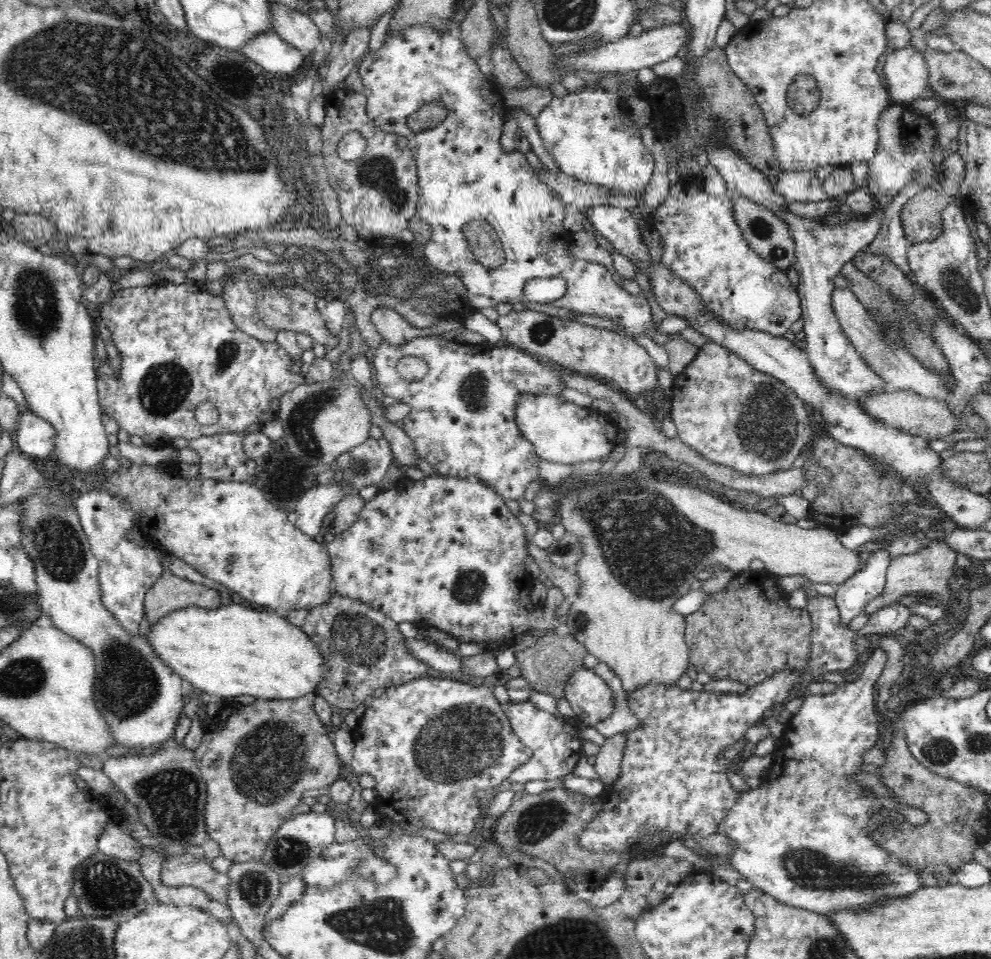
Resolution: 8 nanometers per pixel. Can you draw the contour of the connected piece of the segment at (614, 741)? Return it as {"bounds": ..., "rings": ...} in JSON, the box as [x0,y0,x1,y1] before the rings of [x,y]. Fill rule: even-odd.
{"bounds":[592,732,626,786],"rings":[[[626,732],[612,736],[592,759],[596,774],[605,786],[610,786],[618,778],[626,742]]]}

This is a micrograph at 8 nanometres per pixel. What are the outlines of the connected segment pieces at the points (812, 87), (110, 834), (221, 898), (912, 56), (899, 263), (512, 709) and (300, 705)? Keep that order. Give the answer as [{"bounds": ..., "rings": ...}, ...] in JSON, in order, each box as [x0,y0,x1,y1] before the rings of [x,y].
[{"bounds":[787,74,820,115],"rings":[[[808,74],[794,78],[787,90],[787,104],[798,115],[810,115],[819,106],[820,98],[816,79]]]},{"bounds":[98,823,141,862],"rings":[[[108,823],[98,837],[98,848],[104,854],[128,862],[138,861],[141,844],[122,829],[118,823]]]},{"bounds":[160,853,230,902],"rings":[[[182,853],[166,857],[162,864],[160,881],[166,886],[193,886],[203,890],[218,902],[227,902],[230,879],[226,873],[212,868],[206,857]]]},{"bounds":[882,46,930,104],"rings":[[[912,46],[896,48],[894,53],[886,56],[882,78],[886,78],[891,101],[906,104],[922,97],[924,88],[930,87],[925,62],[924,54]]]},{"bounds":[862,174,930,298],"rings":[[[914,174],[914,180],[895,196],[891,202],[884,206],[884,214],[882,214],[881,227],[876,238],[862,250],[862,255],[870,255],[870,257],[878,257],[884,255],[888,259],[892,260],[892,263],[896,265],[904,276],[907,276],[911,282],[917,288],[917,292],[928,298],[930,292],[924,287],[916,284],[912,271],[909,267],[909,261],[907,260],[907,250],[909,249],[910,242],[905,238],[901,210],[902,207],[915,195],[918,191],[922,190],[921,186],[917,183],[915,178],[917,174]]]},{"bounds":[505,701,583,784],"rings":[[[530,701],[510,703],[505,709],[514,735],[522,745],[531,749],[532,758],[510,773],[510,782],[526,784],[532,780],[554,780],[574,772],[578,760],[583,756],[582,738],[579,728],[566,721],[565,717],[556,717],[550,712],[538,709]]]},{"bounds":[194,693,341,862],"rings":[[[308,693],[297,699],[261,699],[257,698],[252,704],[240,705],[234,710],[234,714],[228,716],[228,720],[224,722],[223,728],[214,730],[214,728],[207,729],[199,746],[194,750],[195,759],[199,769],[202,773],[202,778],[206,781],[206,808],[204,810],[204,820],[206,823],[206,831],[208,831],[209,838],[216,840],[220,846],[220,854],[229,858],[234,862],[261,862],[272,836],[276,834],[276,830],[282,826],[282,823],[290,819],[290,812],[302,802],[305,793],[318,793],[319,791],[326,791],[331,784],[334,784],[340,777],[341,761],[338,758],[337,752],[332,736],[326,733],[328,727],[319,719],[314,708],[315,693]]]}]

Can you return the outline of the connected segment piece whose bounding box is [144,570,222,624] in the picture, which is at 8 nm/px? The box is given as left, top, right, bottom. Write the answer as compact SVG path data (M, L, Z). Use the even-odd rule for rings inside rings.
M164 570L146 594L144 614L150 624L154 624L165 614L189 606L215 609L222 604L220 593L220 590L190 582Z

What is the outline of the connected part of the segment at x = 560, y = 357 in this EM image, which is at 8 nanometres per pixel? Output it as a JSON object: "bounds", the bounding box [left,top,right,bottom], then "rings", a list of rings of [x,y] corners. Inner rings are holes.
{"bounds":[496,309,663,397],"rings":[[[530,309],[519,312],[512,310],[506,315],[500,315],[496,324],[501,329],[505,344],[549,360],[570,372],[575,371],[587,377],[602,376],[612,386],[634,397],[640,396],[645,390],[654,394],[663,392],[658,384],[659,367],[644,347],[622,333],[567,318],[563,320]]]}

